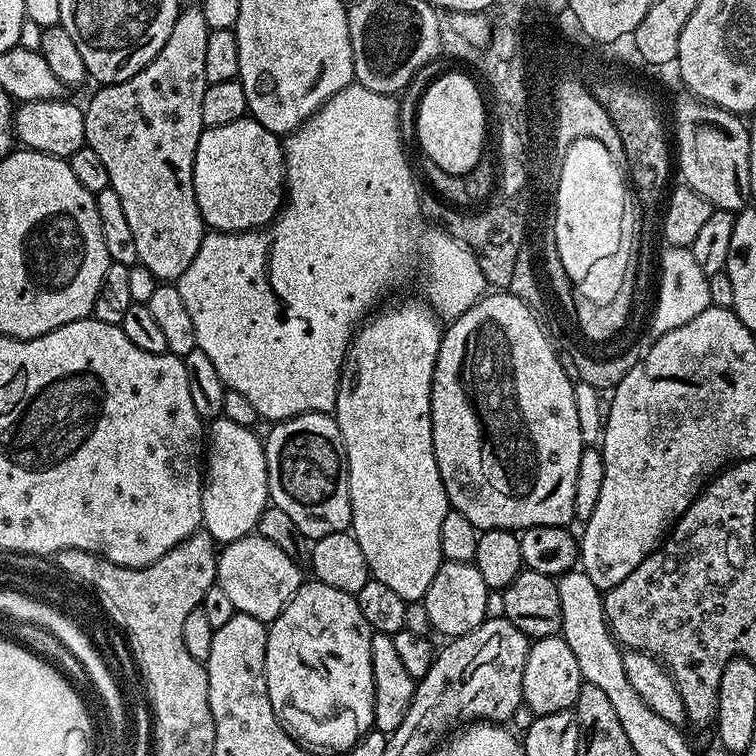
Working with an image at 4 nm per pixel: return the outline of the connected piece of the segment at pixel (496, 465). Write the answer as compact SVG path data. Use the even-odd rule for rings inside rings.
M496 290L485 294L466 314L451 321L443 329L440 349L434 366L432 379L432 441L434 458L438 462L438 474L442 474L442 486L446 486L449 505L460 512L480 532L486 530L506 530L517 534L525 528L563 528L577 519L575 514L575 490L578 486L578 466L586 447L582 430L578 430L578 409L574 406L576 384L569 369L564 369L562 361L556 357L557 349L546 342L546 334L538 326L534 314L518 297L508 290Z

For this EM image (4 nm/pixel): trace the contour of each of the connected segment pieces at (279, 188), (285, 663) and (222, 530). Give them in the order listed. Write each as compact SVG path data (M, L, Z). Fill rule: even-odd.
M251 118L230 122L230 126L205 128L194 158L194 198L205 225L214 232L254 232L272 223L286 199L281 137Z
M304 582L276 620L267 625L266 690L281 724L305 745L347 753L374 728L374 670L370 662L372 628L351 592Z
M223 418L211 421L206 432L206 479L202 494L202 528L211 534L212 539L221 545L228 545L232 540L251 536L256 532L256 524L264 509L269 507L268 467L263 443L258 442L250 434L246 426L238 426L238 422L230 422Z

